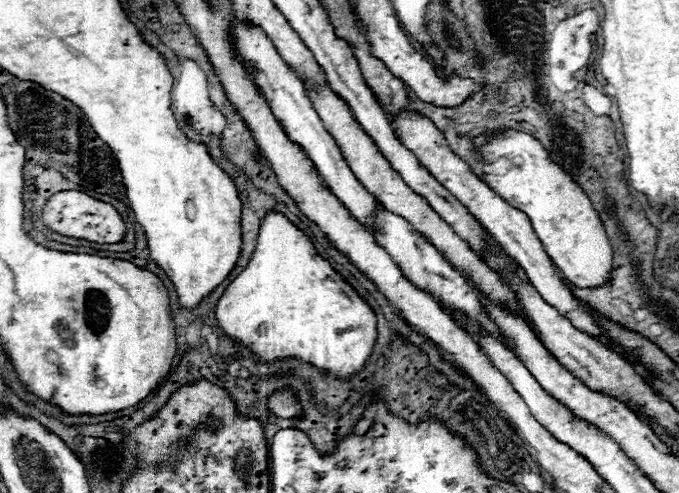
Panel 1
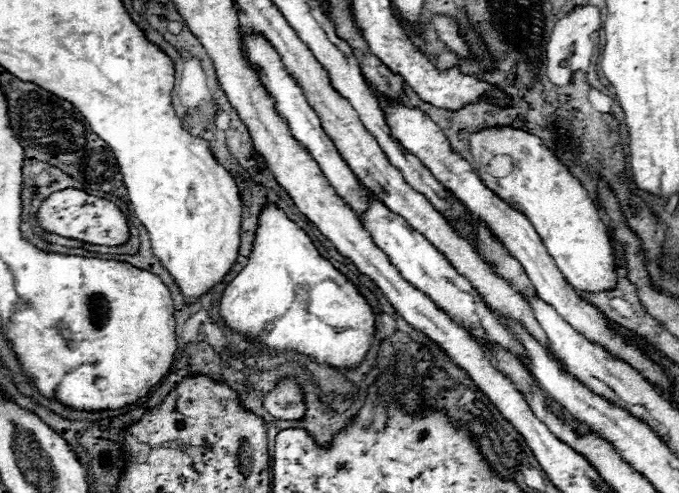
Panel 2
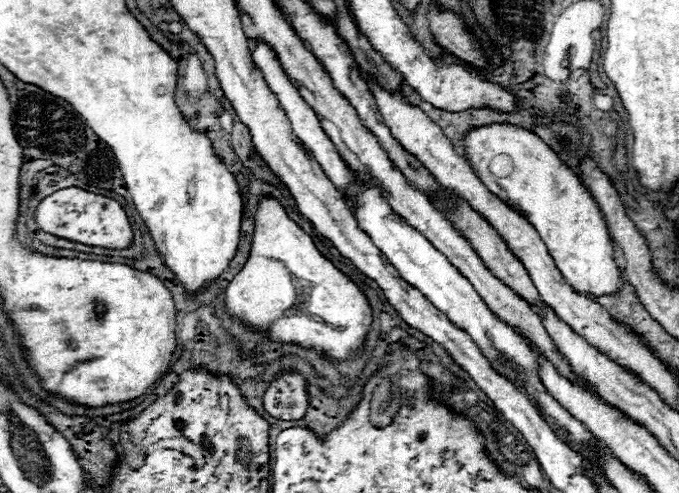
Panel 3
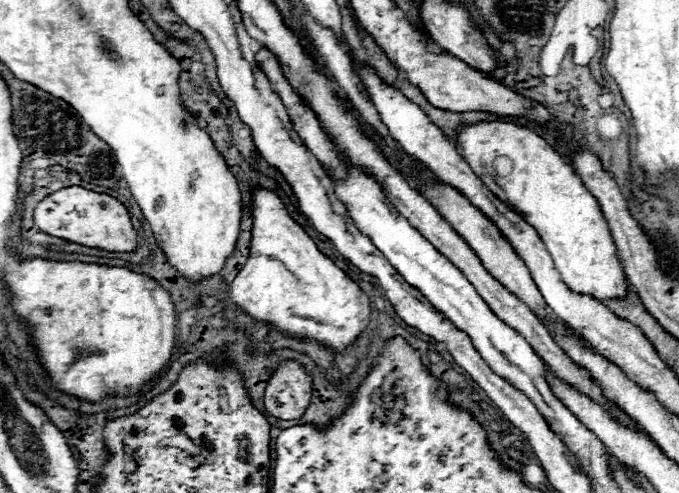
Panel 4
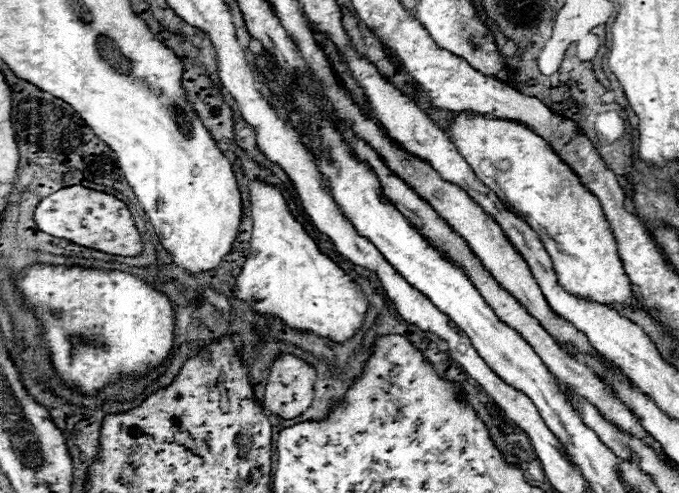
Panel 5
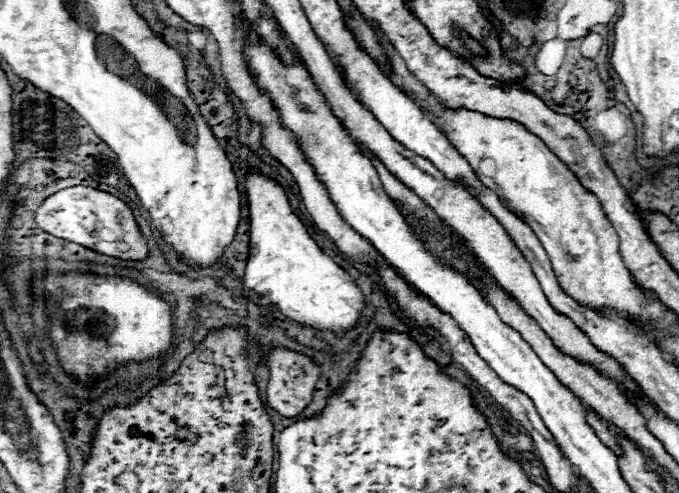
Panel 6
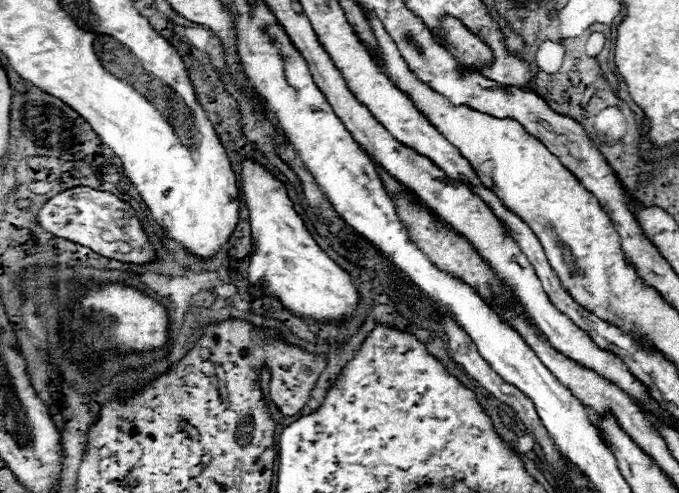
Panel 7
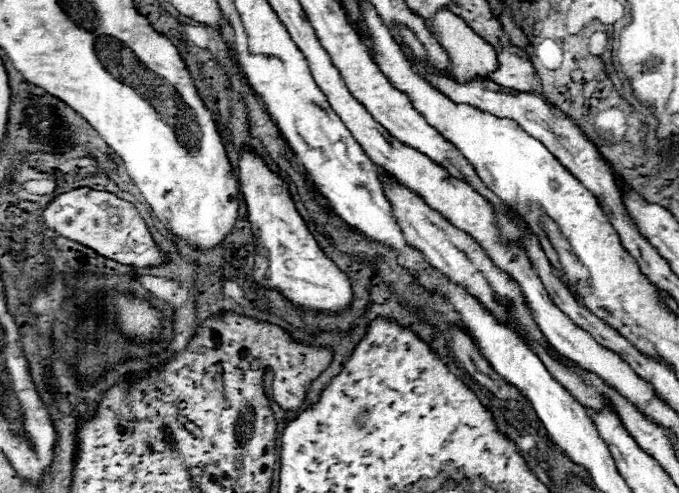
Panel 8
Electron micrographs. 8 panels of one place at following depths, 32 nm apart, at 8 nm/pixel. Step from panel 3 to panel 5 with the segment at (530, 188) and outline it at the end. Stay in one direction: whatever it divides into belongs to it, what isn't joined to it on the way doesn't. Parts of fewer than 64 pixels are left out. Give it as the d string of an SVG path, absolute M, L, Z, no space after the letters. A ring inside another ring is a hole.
M460 112L450 126L448 136L472 166L474 174L512 212L536 230L552 258L560 284L568 292L600 304L634 304L632 284L624 272L612 228L598 198L584 188L572 168L546 144L544 138L512 120L468 118L466 112ZM498 160L508 160L510 170L500 172Z

